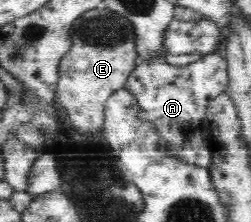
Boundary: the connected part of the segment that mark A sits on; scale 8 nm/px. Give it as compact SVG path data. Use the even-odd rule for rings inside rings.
M222 50L207 53L187 66L164 62L139 63L125 87L137 94L144 111L144 120L156 124L158 132L170 144L171 153L190 163L210 168L213 159L207 139L202 133L205 114L211 101L228 85L228 62Z

